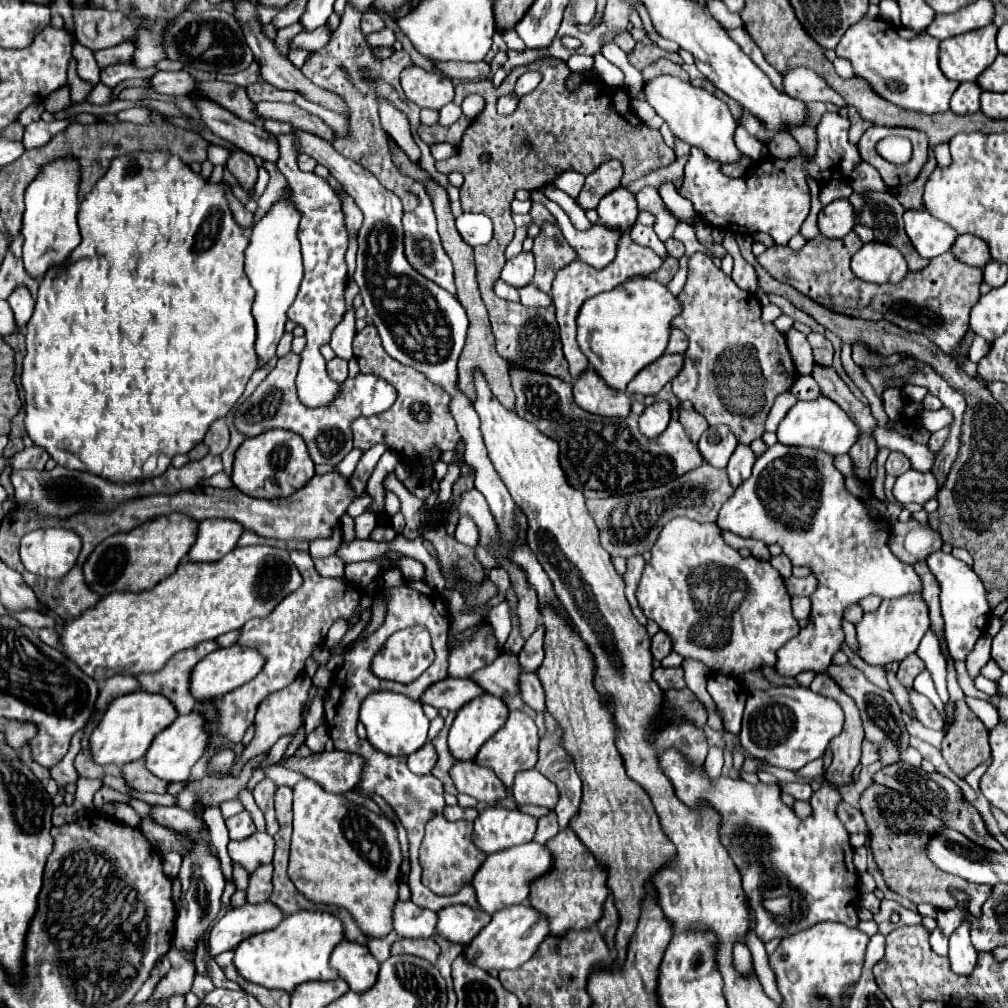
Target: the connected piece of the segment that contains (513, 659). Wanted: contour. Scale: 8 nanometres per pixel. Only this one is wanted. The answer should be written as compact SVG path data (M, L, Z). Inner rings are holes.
M501 653L497 661L487 665L485 669L479 669L471 678L481 685L485 693L493 693L497 697L505 697L507 693L519 693L517 689L517 677L519 677L519 665L517 655L513 653Z

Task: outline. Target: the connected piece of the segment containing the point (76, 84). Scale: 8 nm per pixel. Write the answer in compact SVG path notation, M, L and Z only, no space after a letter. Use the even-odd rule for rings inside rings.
M71 59L71 69L69 69L70 98L74 104L81 104L86 101L87 96L93 90L94 85L85 82L78 77L76 65L76 59Z

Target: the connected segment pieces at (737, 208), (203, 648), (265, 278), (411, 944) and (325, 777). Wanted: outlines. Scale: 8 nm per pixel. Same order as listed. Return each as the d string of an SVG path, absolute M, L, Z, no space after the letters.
M825 113L819 121L819 125L815 127L817 133L817 149L815 153L809 157L803 151L799 151L795 157L785 159L777 159L777 157L769 157L763 159L759 163L753 165L753 169L739 179L727 177L721 173L721 163L719 161L709 161L709 157L705 157L705 153L701 153L701 149L691 149L689 161L685 165L685 177L683 177L683 185L679 189L679 193L683 197L687 197L693 203L693 209L697 211L697 215L701 219L705 219L707 223L711 223L713 227L719 229L727 229L731 233L767 233L771 235L771 239L775 241L775 245L787 245L789 239L793 235L799 233L803 221L809 215L809 207L811 207L811 191L807 185L807 179L815 179L817 183L827 183L831 179L849 179L849 173L855 169L857 163L861 163L859 157L859 149L855 145L849 143L847 133L849 133L849 119L841 117L839 113Z
M205 641L193 649L177 653L177 657L173 657L161 671L147 673L147 675L143 673L143 675L137 675L137 679L145 691L165 695L175 705L179 715L191 713L195 709L195 697L189 691L191 671L201 659L205 659L209 653L217 649L219 649L219 643Z
M289 191L283 195L281 201L277 201L271 211L251 229L249 247L245 249L245 273L251 281L251 287L255 289L257 297L253 303L253 317L257 323L257 341L255 341L255 353L257 353L257 365L265 367L277 351L279 339L285 333L287 323L287 309L291 307L299 283L303 279L303 263L301 263L301 251L297 241L297 227L299 227L301 215L293 209L293 203L289 201Z
M403 937L403 939L397 939L391 945L391 955L401 955L401 953L417 955L421 959L427 959L429 963L437 963L439 945L435 943L433 937L427 937L427 939L409 939L409 937Z
M323 751L309 757L289 757L281 765L317 781L329 793L347 793L357 787L363 773L363 757L345 751Z

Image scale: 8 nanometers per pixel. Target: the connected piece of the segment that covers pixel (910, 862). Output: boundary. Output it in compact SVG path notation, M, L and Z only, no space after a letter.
M875 783L867 787L861 795L861 813L871 833L871 849L875 863L891 891L899 893L901 897L907 897L915 905L931 903L933 907L947 911L955 907L955 899L949 895L947 889L959 887L971 897L971 915L981 917L981 905L989 899L991 887L979 889L977 885L969 885L967 881L937 869L925 853L925 841L929 841L933 833L941 833L941 829L947 827L941 817L933 817L923 805L917 805L911 797L905 797L889 787Z

